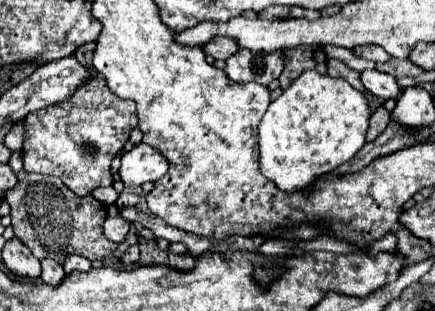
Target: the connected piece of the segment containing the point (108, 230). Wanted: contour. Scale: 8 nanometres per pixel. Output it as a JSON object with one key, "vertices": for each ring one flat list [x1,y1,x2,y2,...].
{"vertices":[[107,217,105,219,105,225,103,225,103,233,107,239,115,241,115,243,121,243,125,239,129,231,129,221,123,219,123,217]]}

